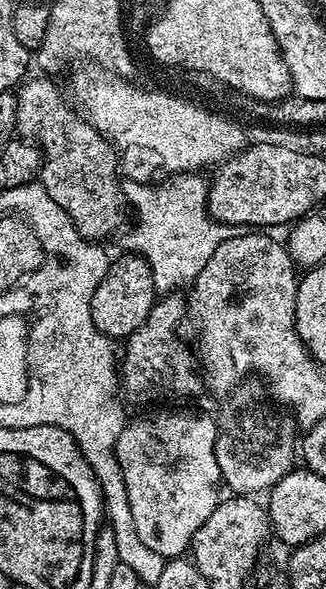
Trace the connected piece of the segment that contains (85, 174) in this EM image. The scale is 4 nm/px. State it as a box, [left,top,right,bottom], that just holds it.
[16,76,121,243]

